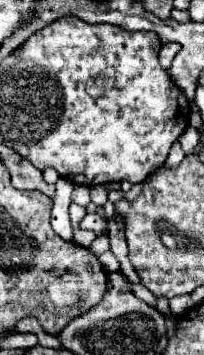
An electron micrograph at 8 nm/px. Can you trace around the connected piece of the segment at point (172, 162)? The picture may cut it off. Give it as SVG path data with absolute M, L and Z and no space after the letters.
M176 142L176 146L174 148L170 148L168 154L168 160L161 166L161 168L176 168L182 162L182 158L184 158L186 154L184 154L184 150L182 150L182 146Z

